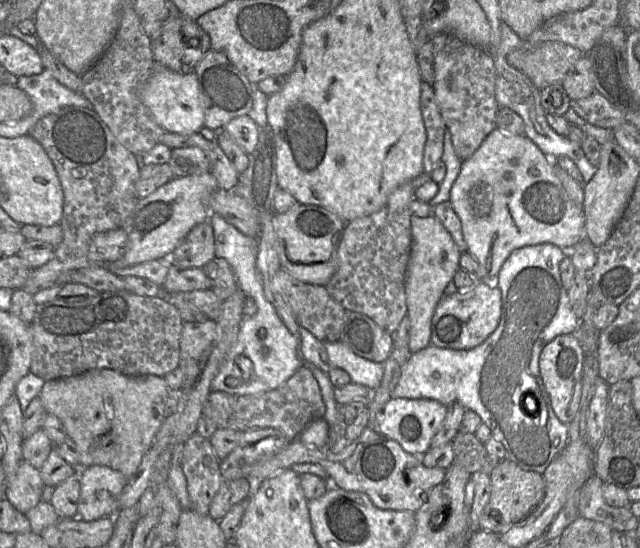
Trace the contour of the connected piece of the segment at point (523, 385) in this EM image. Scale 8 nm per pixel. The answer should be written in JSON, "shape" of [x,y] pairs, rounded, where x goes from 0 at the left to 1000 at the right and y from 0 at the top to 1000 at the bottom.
{"shape":[[[859,443],[820,449],[803,456],[786,480],[775,507],[758,509],[772,511],[772,518],[783,529],[784,536],[784,571],[780,591],[773,604],[755,626],[738,637],[709,639],[683,633],[672,628],[670,631],[653,642],[644,644],[628,673],[622,701],[613,715],[613,726],[673,728],[681,730],[695,741],[708,735],[716,735],[727,746],[736,746],[742,750],[750,759],[753,770],[766,781],[767,794],[770,794],[788,812],[791,821],[791,836],[794,839],[803,843],[816,856],[848,865],[863,839],[884,816],[889,801],[888,776],[877,770],[866,754],[861,741],[859,724],[848,703],[842,675],[842,651],[847,637],[873,611],[898,609],[898,604],[903,600],[906,591],[906,584],[894,568],[888,542],[888,529],[881,526],[875,505],[873,484],[888,460],[889,458],[883,458],[875,451]]]}

